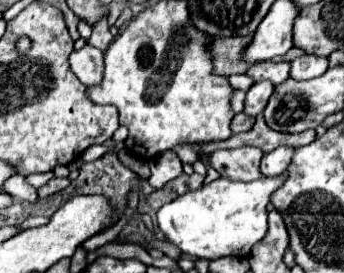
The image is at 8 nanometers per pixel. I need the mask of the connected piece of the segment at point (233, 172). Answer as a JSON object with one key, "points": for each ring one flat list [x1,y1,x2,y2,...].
{"points":[[242,146,236,150,214,150,212,154,204,154,200,160,206,166,212,166,222,178,252,182,262,178,260,160,264,152,256,146]]}

